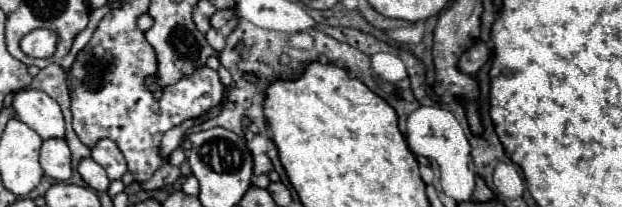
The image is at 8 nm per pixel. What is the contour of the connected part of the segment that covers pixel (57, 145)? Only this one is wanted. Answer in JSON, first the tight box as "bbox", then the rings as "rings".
{"bbox":[39,138,71,180],"rings":[[[49,138],[41,146],[39,162],[47,176],[55,180],[69,180],[71,178],[71,154],[69,146],[63,138]]]}

